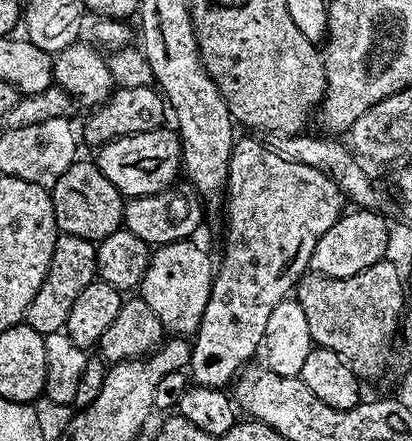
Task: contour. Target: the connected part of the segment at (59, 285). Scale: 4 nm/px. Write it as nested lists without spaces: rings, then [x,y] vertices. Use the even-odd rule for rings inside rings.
[[[60,235],[51,269],[47,271],[45,282],[41,282],[41,290],[37,290],[33,302],[27,308],[25,320],[33,326],[33,330],[46,334],[66,329],[73,302],[77,302],[81,290],[85,290],[85,286],[89,286],[97,278],[96,247],[96,241]]]

